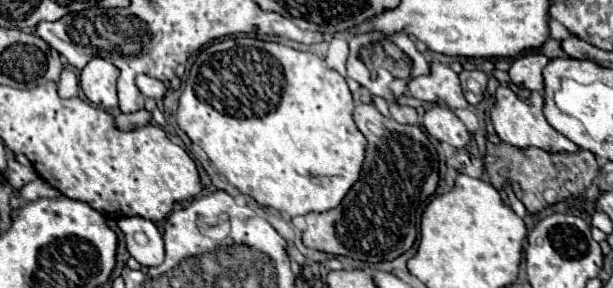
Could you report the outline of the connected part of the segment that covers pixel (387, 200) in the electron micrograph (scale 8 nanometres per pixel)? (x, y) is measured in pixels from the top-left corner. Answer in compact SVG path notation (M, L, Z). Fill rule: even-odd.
M357 104L353 120L367 138L361 176L337 208L305 216L307 230L303 232L303 244L363 262L393 260L407 252L417 238L421 210L439 180L437 152L419 126L399 124L379 114L371 104Z

